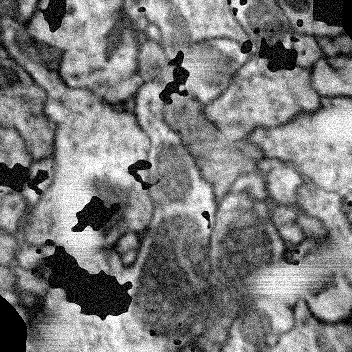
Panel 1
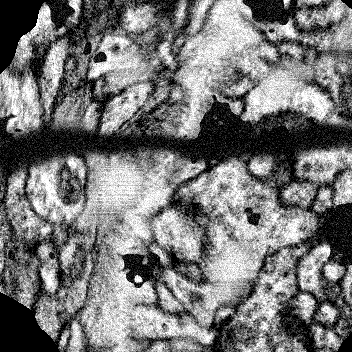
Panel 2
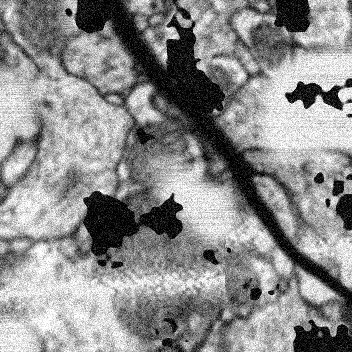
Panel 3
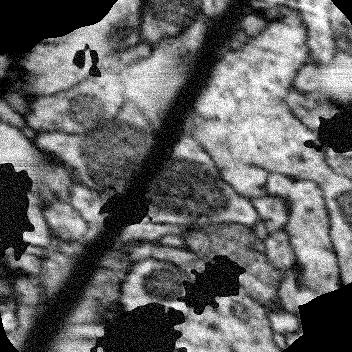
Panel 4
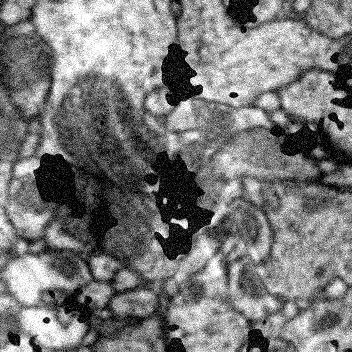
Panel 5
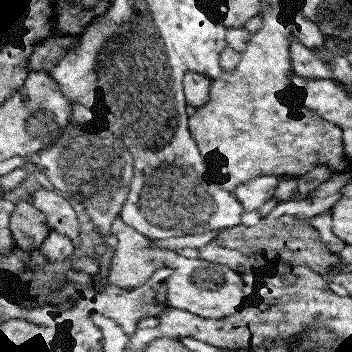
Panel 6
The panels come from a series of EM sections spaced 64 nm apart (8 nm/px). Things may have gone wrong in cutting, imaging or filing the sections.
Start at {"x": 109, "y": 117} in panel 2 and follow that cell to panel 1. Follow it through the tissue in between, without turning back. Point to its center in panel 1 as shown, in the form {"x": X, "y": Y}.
{"x": 292, "y": 233}

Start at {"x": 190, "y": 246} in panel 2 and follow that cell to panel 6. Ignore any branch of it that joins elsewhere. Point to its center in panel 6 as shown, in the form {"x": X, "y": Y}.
{"x": 253, "y": 194}

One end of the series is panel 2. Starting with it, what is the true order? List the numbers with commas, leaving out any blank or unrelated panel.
2, 6, 4, 5, 3, 1

